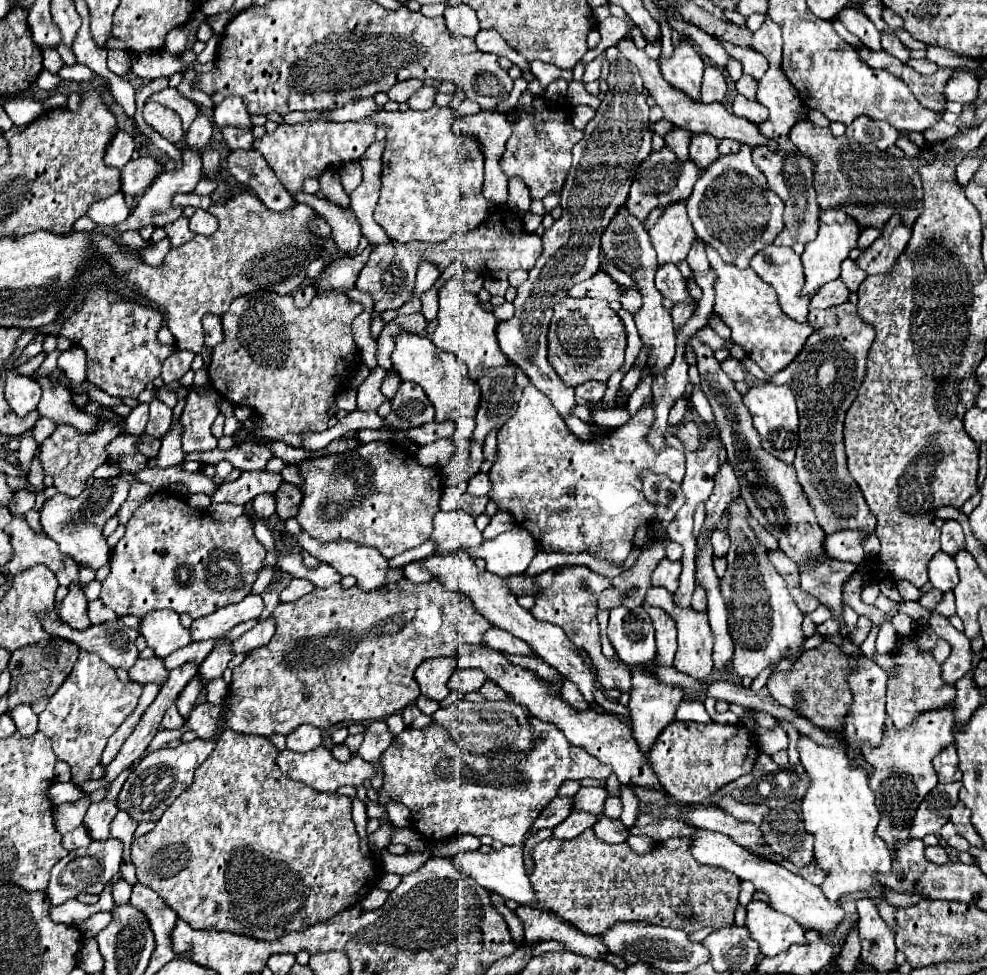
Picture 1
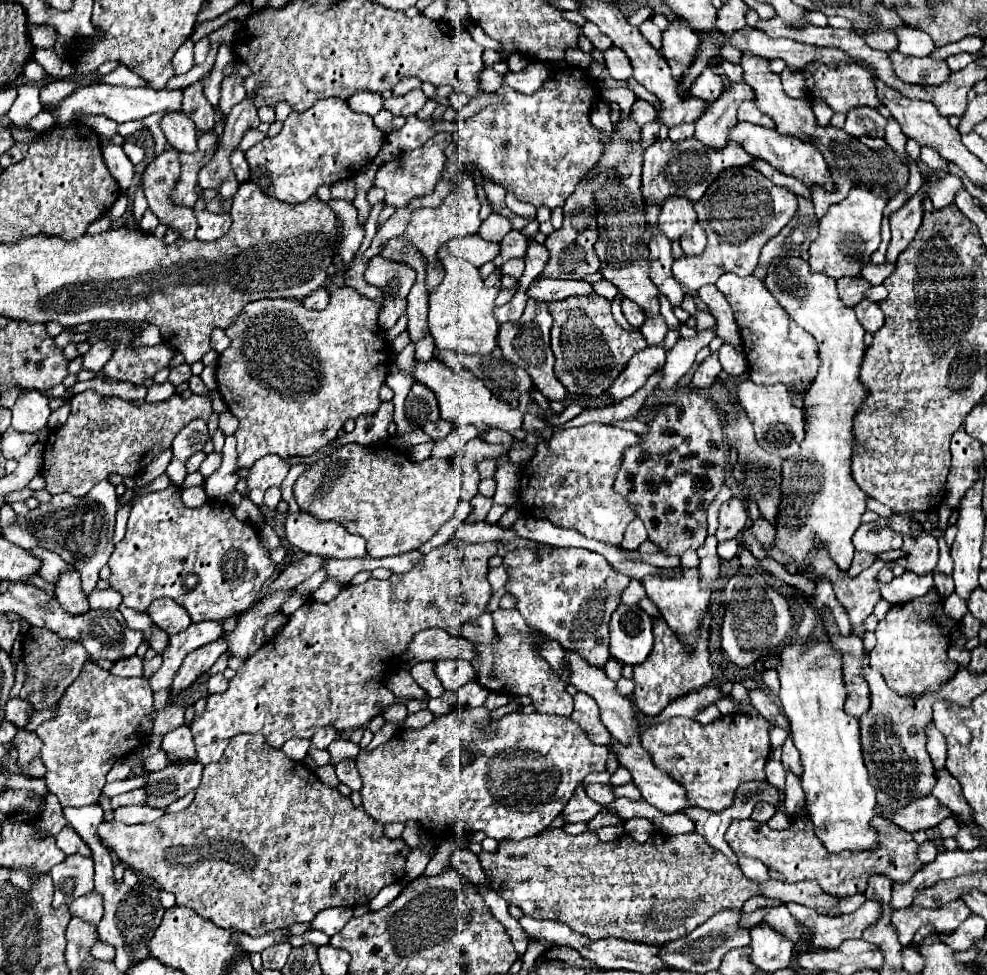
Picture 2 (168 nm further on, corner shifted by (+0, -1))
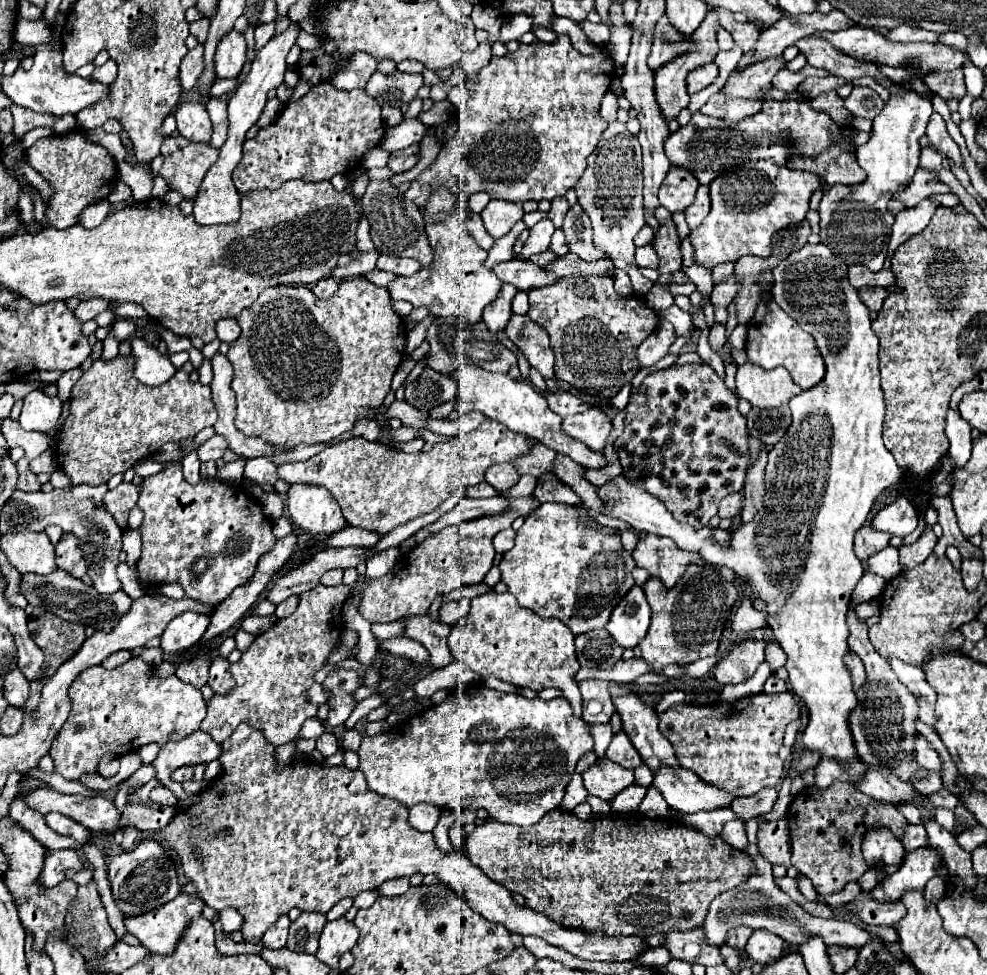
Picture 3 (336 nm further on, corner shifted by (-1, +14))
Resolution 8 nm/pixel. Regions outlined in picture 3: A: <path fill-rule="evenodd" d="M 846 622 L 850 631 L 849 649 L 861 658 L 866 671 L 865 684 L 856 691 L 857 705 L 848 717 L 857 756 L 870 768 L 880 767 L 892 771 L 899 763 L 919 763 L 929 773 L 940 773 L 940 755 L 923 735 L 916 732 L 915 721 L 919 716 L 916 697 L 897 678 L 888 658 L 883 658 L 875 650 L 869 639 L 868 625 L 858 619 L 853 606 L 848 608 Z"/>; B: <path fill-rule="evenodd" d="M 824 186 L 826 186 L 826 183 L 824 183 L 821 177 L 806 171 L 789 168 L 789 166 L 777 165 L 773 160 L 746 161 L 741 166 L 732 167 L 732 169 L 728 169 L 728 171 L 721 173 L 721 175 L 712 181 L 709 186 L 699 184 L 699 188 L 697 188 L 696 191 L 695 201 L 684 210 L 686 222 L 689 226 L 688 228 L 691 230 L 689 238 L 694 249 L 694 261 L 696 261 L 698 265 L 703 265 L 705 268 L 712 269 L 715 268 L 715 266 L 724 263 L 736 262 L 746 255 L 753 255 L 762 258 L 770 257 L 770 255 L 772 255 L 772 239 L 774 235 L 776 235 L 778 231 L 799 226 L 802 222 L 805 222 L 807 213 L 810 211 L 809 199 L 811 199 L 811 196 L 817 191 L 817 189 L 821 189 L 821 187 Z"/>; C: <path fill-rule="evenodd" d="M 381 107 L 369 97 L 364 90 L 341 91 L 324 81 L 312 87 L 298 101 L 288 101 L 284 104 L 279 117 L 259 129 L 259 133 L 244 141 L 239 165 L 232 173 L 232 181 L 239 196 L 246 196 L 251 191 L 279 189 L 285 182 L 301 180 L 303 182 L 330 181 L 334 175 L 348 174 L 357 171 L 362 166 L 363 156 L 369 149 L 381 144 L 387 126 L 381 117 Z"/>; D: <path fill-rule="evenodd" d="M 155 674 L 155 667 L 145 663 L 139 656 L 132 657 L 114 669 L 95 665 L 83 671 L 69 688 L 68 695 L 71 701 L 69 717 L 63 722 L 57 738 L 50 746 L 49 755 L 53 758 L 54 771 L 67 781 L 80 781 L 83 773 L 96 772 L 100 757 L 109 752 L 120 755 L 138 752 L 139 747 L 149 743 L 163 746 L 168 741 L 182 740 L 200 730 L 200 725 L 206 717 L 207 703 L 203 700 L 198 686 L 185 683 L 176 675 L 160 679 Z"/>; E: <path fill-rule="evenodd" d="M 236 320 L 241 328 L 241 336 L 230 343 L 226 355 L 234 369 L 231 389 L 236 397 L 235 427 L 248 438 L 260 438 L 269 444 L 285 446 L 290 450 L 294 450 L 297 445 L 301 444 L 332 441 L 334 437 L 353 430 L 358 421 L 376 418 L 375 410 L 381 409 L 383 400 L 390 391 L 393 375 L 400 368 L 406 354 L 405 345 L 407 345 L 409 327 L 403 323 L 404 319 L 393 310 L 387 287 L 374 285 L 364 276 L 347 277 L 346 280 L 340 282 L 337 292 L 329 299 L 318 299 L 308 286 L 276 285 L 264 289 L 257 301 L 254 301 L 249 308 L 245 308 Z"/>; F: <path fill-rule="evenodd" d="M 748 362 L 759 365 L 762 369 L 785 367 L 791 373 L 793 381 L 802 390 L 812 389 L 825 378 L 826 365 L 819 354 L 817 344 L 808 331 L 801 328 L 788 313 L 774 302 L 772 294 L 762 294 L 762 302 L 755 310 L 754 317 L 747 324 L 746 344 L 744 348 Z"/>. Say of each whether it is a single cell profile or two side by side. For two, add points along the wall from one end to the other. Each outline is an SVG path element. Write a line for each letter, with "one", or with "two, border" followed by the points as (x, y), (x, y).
A: two, border (916, 732), (914, 734), (914, 757), (917, 762)
B: two, border (708, 186), (710, 202), (708, 212), (704, 219), (691, 230)
C: one
D: one
E: one
F: one

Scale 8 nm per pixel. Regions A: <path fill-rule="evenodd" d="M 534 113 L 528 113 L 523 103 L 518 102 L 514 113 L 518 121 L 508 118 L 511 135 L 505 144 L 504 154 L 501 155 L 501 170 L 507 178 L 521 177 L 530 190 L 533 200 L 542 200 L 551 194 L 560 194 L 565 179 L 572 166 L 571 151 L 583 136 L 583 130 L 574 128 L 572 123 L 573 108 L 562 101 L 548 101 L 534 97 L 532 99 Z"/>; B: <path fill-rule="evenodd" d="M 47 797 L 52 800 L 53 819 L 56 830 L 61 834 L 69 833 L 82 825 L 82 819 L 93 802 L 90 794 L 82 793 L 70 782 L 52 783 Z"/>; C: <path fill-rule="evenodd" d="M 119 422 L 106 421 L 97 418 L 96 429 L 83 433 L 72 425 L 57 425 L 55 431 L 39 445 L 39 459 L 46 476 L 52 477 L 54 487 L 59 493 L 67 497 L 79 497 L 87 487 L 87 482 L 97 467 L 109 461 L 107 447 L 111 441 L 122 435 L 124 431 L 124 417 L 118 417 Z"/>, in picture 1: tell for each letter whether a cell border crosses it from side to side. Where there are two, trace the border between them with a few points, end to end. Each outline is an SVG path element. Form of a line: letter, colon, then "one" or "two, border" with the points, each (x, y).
A: one
B: two, border (81, 792), (76, 800), (62, 802), (53, 806)
C: one

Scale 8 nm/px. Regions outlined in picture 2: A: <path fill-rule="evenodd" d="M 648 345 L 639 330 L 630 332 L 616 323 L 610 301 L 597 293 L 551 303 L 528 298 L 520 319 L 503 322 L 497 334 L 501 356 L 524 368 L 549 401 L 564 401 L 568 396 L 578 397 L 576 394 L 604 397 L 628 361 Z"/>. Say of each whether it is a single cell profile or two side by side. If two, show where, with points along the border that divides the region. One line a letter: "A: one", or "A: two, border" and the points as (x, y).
A: two, border (548, 303), (547, 310), (552, 319), (550, 348), (554, 356), (553, 374), (570, 395)

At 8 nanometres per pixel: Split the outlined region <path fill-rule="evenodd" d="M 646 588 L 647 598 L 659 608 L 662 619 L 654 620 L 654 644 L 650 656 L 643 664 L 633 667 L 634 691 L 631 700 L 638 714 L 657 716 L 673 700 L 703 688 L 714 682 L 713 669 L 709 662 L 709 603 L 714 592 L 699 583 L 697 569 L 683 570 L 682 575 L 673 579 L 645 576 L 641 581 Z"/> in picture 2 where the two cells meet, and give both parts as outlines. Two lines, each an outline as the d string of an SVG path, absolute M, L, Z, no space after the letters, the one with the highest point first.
M697 569L683 570L680 577L673 579L653 575L645 576L644 581L641 582L646 588L647 598L659 608L663 621L668 624L672 632L676 633L676 637L684 645L684 649L687 649L688 654L693 656L695 646L703 633L703 622L709 615L709 603L713 600L710 595L715 594L713 590L700 585Z
M707 615L704 620L703 633L701 639L695 646L693 656L690 656L684 645L676 637L676 633L672 632L663 619L660 621L654 620L653 633L654 644L650 656L643 664L638 664L633 667L634 670L634 691L631 695L631 700L638 714L649 717L657 716L667 708L673 700L682 697L682 695L689 694L693 690L703 688L714 682L713 669L711 662L709 662L709 623L711 622L711 615Z

